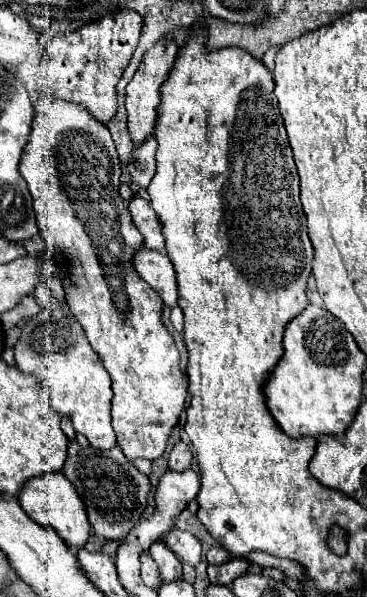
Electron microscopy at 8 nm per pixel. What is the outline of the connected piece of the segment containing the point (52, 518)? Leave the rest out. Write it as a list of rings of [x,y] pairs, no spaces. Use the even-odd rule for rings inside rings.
[[[50,471],[50,473],[42,473],[38,477],[28,479],[24,487],[20,489],[18,499],[30,519],[38,521],[44,527],[54,529],[64,539],[66,545],[70,545],[72,549],[80,549],[86,545],[90,537],[90,523],[88,523],[84,505],[76,489],[70,485],[70,481],[66,481],[66,477],[60,471]]]

